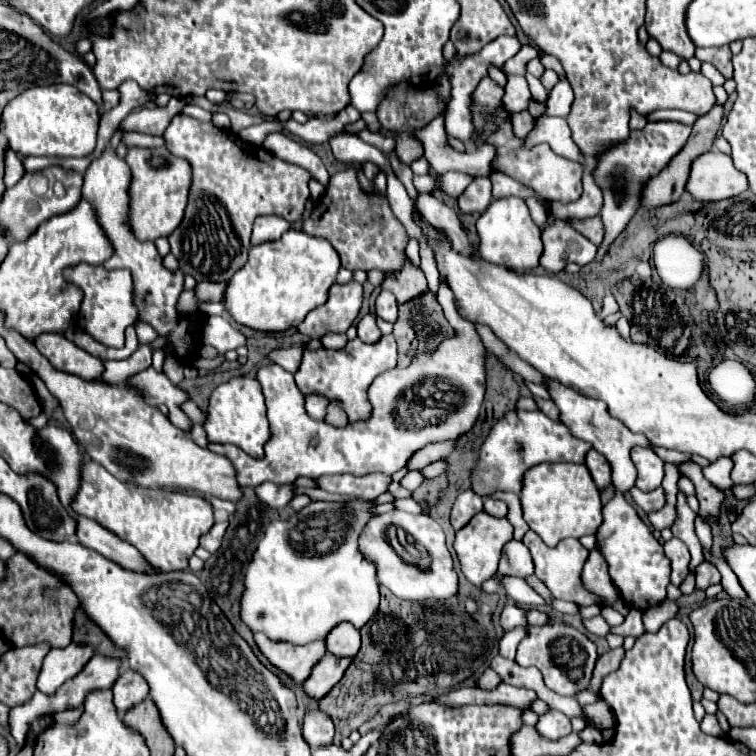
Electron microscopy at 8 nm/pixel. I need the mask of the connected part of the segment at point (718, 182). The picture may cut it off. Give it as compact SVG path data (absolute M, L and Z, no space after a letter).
M709 150L695 158L687 190L695 200L717 202L733 198L747 190L747 180L743 172L737 172L733 158L719 150Z

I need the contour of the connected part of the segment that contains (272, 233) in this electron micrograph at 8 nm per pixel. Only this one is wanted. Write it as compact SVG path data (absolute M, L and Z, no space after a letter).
M259 216L255 220L255 226L253 226L253 234L251 234L251 244L257 246L257 244L263 244L263 242L269 242L269 240L279 240L279 236L283 232L289 230L289 222L281 216Z

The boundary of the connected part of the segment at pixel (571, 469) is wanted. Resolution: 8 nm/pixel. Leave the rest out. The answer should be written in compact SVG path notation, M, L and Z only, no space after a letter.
M539 464L533 466L525 474L523 490L521 490L521 506L523 506L523 518L529 524L533 532L541 536L541 540L547 546L555 546L563 538L581 538L585 534L595 534L597 528L601 526L601 492L593 484L593 478L587 470L585 464Z

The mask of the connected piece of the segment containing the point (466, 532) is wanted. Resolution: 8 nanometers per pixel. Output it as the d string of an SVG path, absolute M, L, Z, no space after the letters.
M487 512L475 514L465 528L457 532L455 538L455 552L461 562L461 572L467 576L467 580L475 586L481 586L487 578L491 578L497 572L497 564L503 552L503 546L513 538L513 526L507 518L495 518Z

